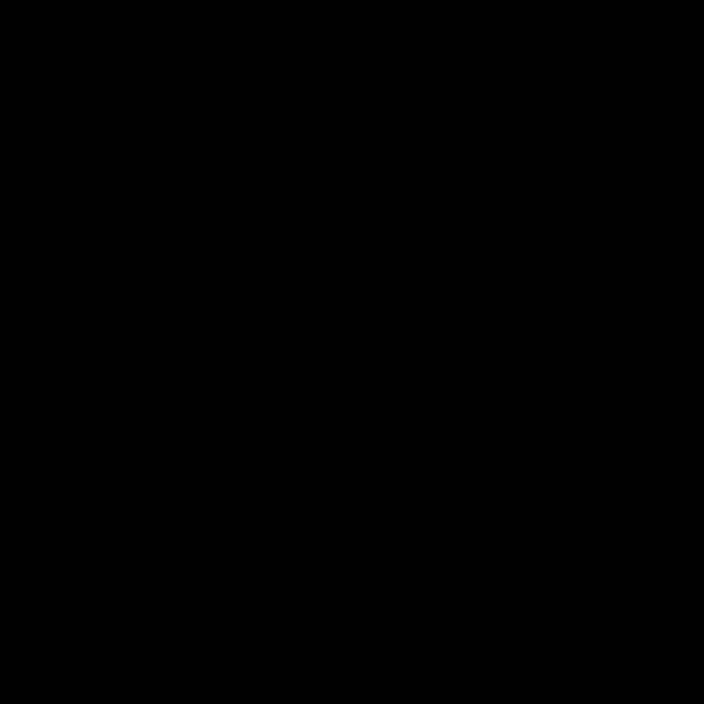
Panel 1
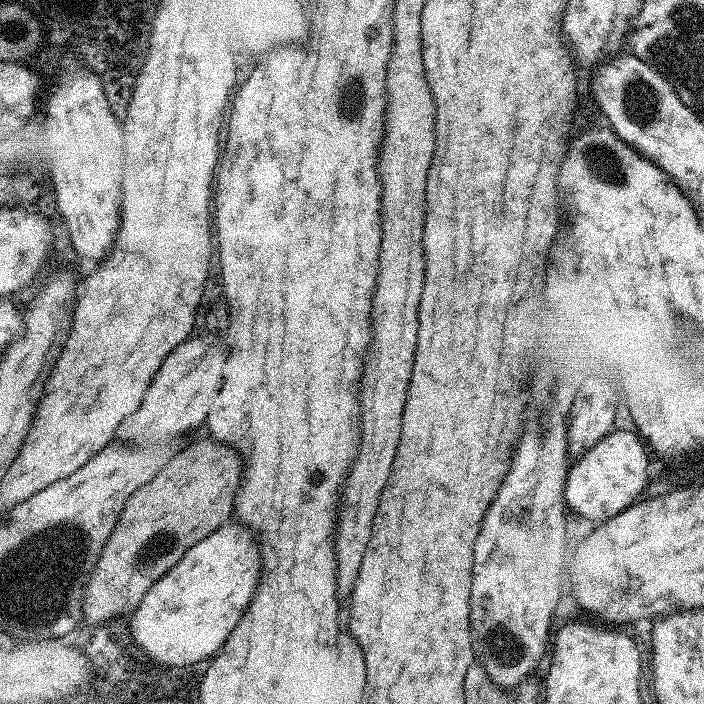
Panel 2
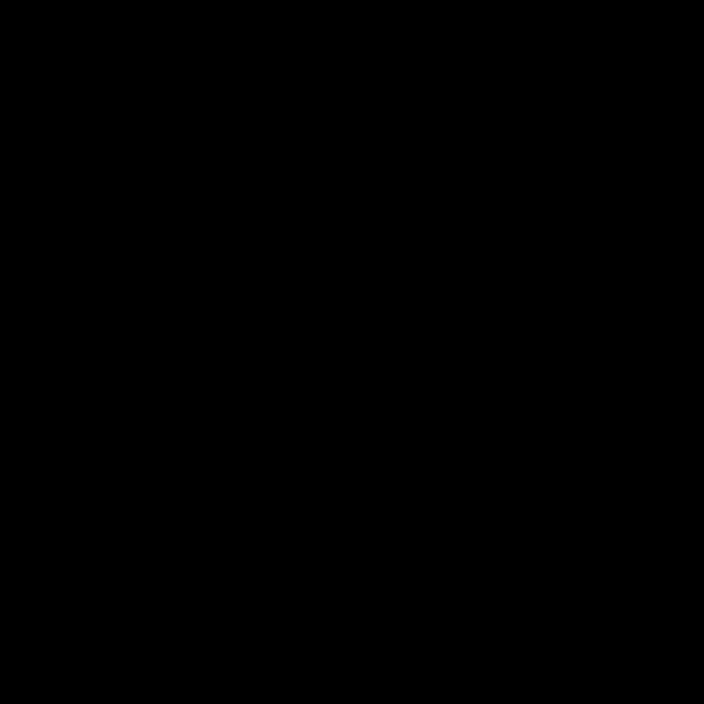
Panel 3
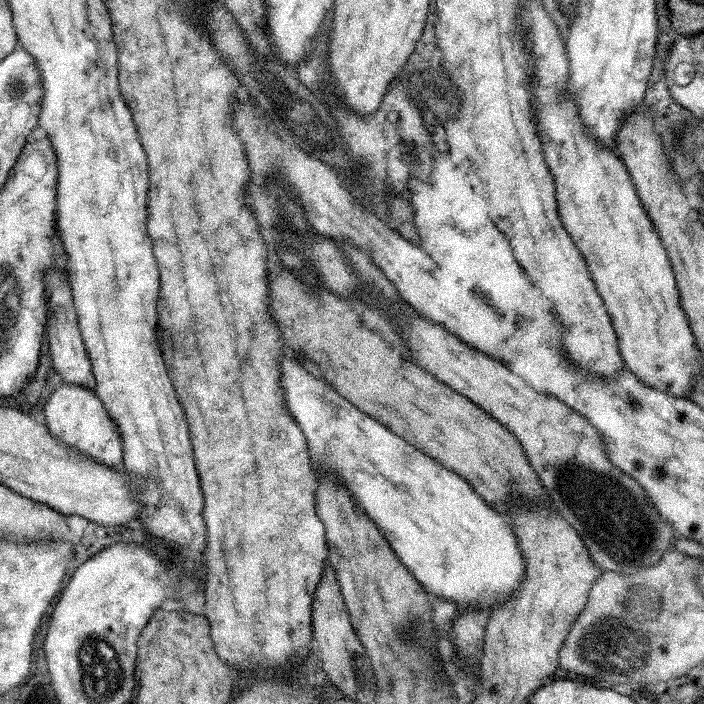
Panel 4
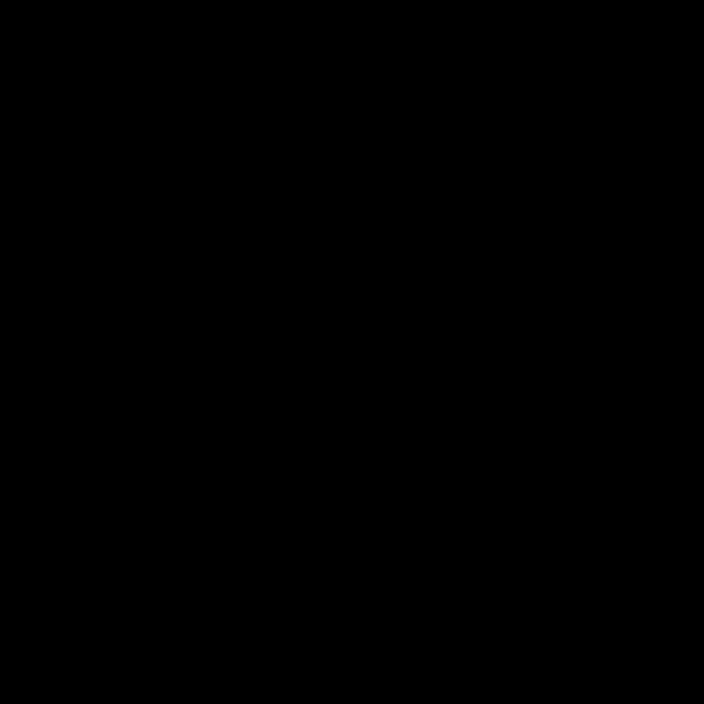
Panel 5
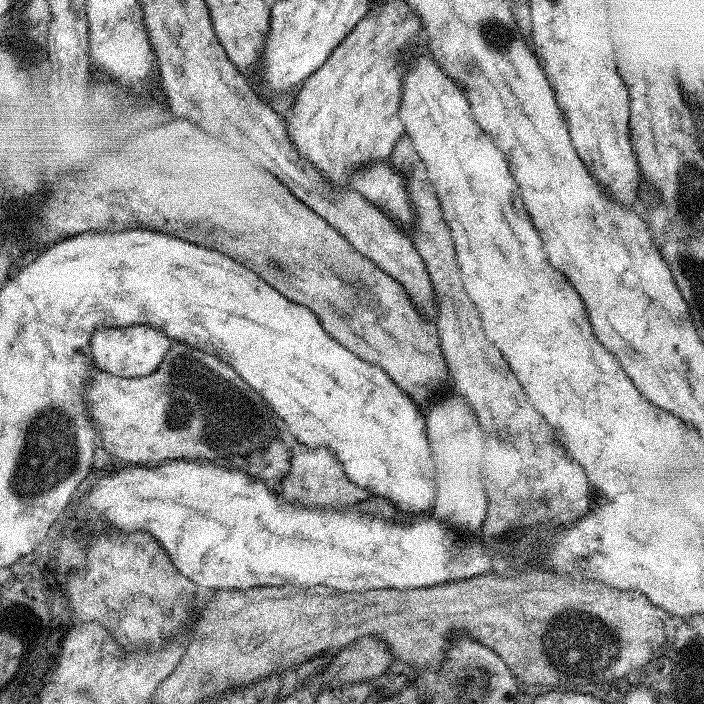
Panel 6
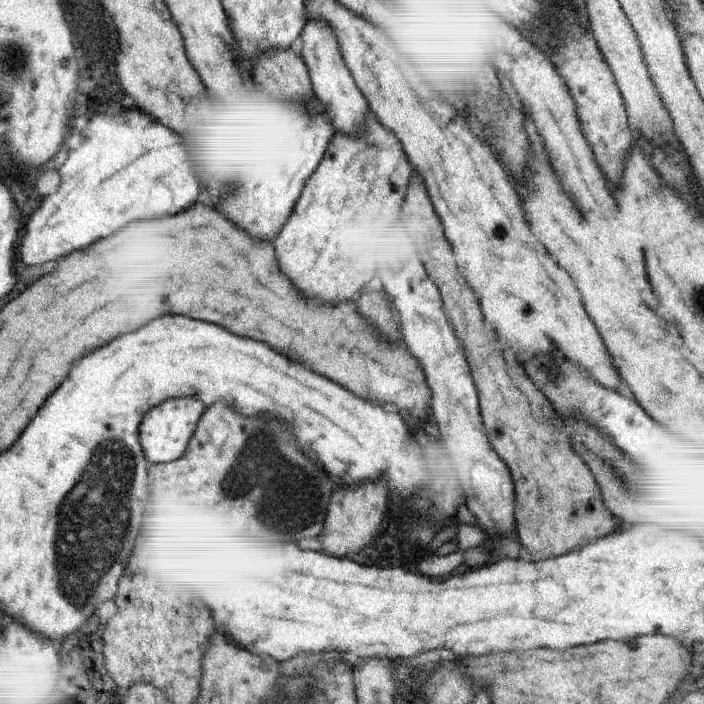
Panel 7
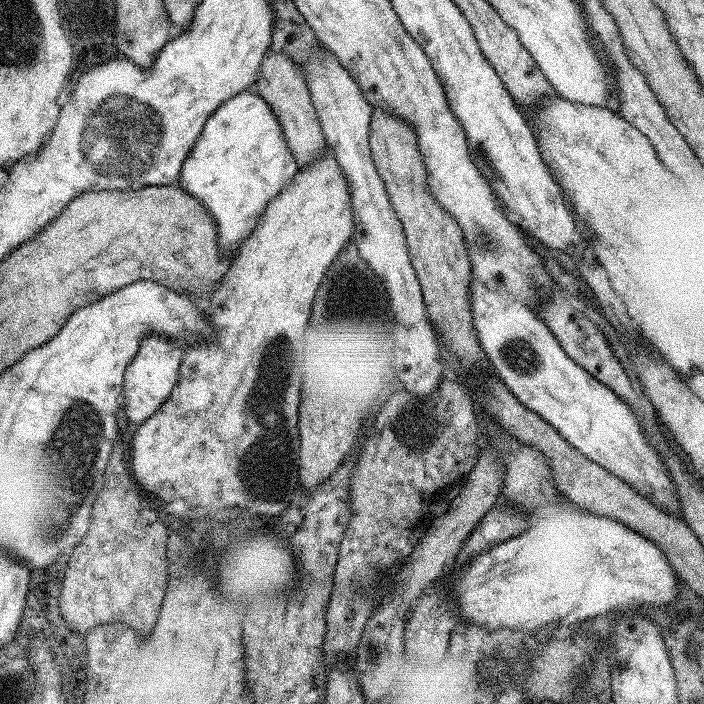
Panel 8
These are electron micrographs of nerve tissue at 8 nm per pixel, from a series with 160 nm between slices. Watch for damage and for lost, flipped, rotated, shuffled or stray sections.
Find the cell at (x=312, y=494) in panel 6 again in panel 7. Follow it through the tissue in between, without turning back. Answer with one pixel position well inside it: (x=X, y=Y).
(x=352, y=518)

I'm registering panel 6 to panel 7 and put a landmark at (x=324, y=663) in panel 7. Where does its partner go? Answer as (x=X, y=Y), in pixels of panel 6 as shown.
(x=276, y=591)

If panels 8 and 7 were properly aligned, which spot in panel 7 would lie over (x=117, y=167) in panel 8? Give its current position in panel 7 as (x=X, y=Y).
(x=136, y=201)

